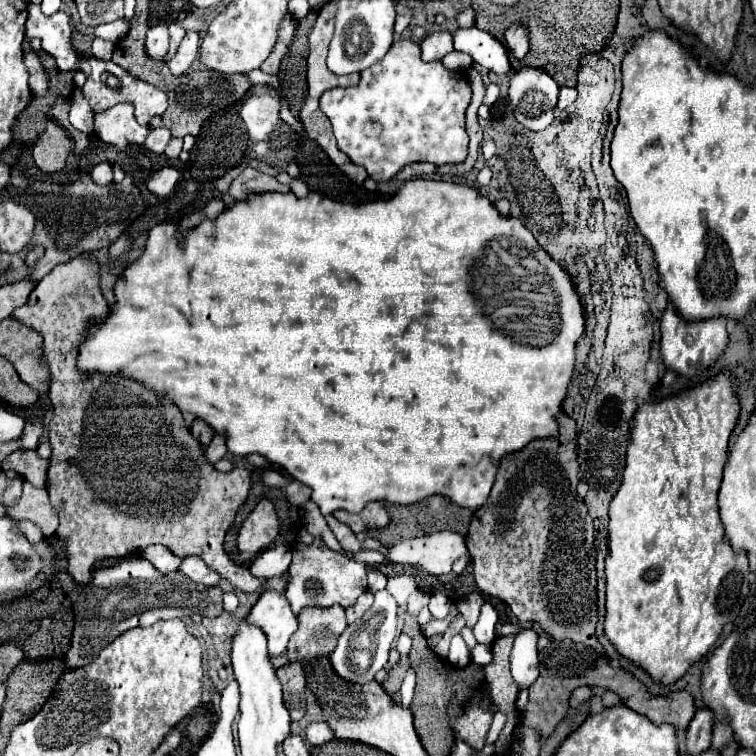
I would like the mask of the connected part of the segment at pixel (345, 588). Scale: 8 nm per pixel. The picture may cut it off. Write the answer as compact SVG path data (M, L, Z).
M319 538L311 544L295 544L293 562L289 566L289 582L285 588L285 596L295 614L299 614L305 606L331 608L339 604L343 608L353 606L353 602L367 590L367 566L363 562L355 562L343 554L329 550Z

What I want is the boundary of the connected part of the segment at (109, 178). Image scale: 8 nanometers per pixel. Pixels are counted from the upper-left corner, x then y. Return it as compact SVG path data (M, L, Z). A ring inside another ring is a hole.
M97 164L97 166L93 166L91 176L93 176L93 182L101 184L101 186L113 182L113 172L111 172L109 164Z

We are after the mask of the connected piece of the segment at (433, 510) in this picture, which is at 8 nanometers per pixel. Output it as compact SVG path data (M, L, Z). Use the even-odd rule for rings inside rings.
M431 496L425 498L417 504L409 504L409 506L387 506L389 508L389 516L391 522L389 526L377 530L377 534L369 534L371 538L379 540L383 546L391 546L393 542L397 542L399 538L409 538L409 536L425 536L425 534L433 534L433 532L441 532L441 530L451 530L451 532L459 532L459 534L467 534L469 522L473 512L467 508L459 508L457 504L449 502L443 496Z

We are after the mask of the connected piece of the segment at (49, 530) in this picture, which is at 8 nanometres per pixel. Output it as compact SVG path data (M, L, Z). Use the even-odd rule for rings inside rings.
M23 480L21 498L13 506L7 508L7 514L15 520L29 520L29 522L37 524L47 538L55 534L57 524L59 524L57 510L51 506L47 490L45 488L39 490L35 486L31 486L27 480Z

